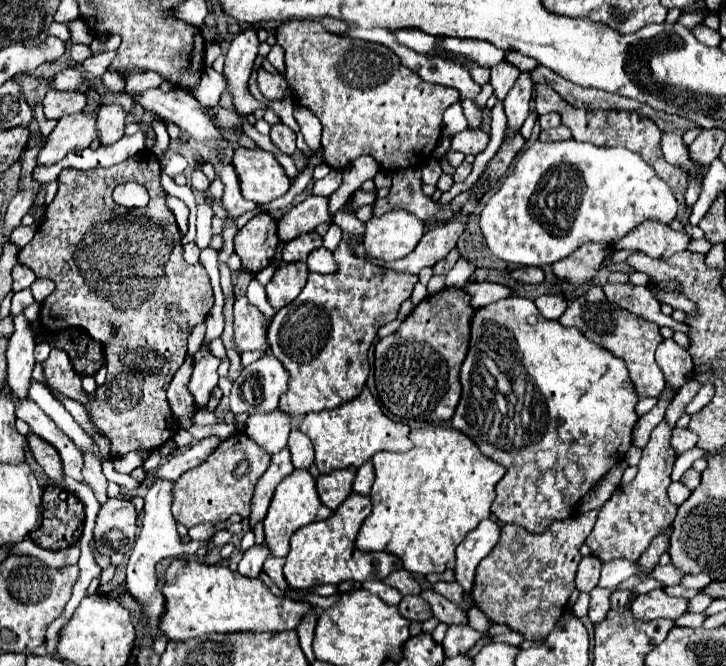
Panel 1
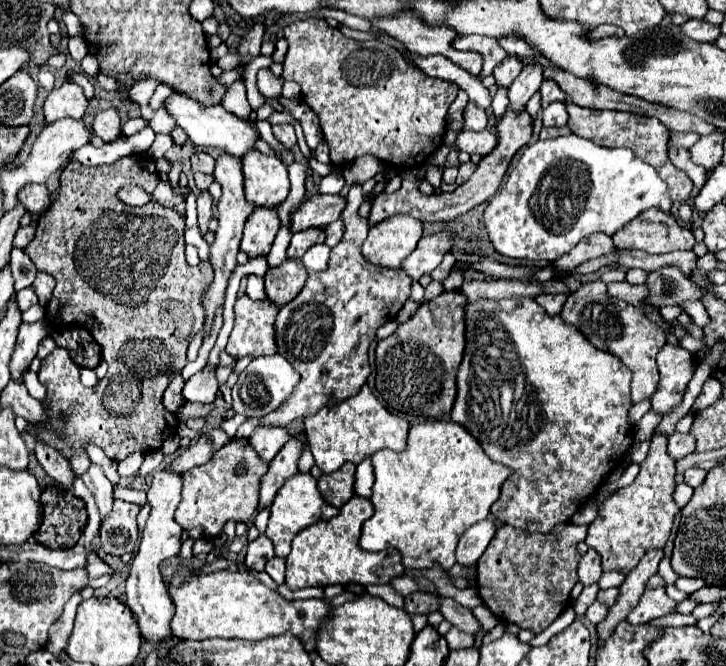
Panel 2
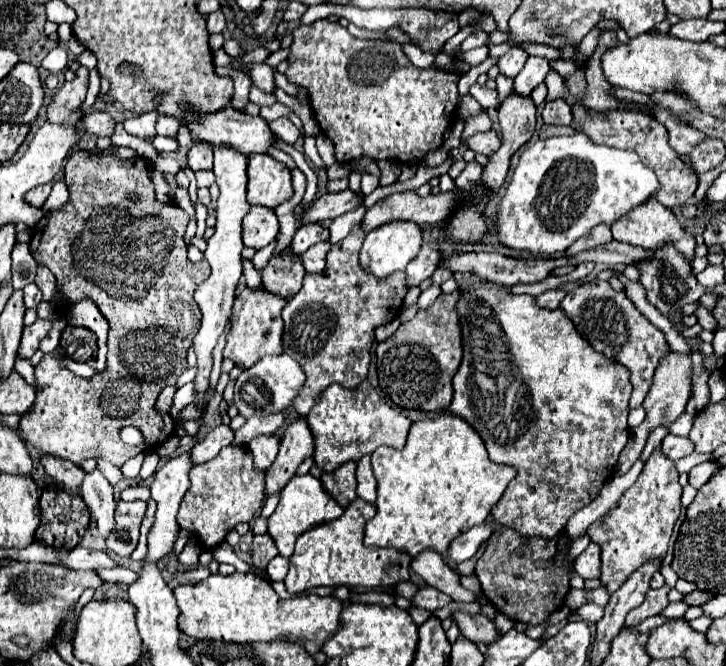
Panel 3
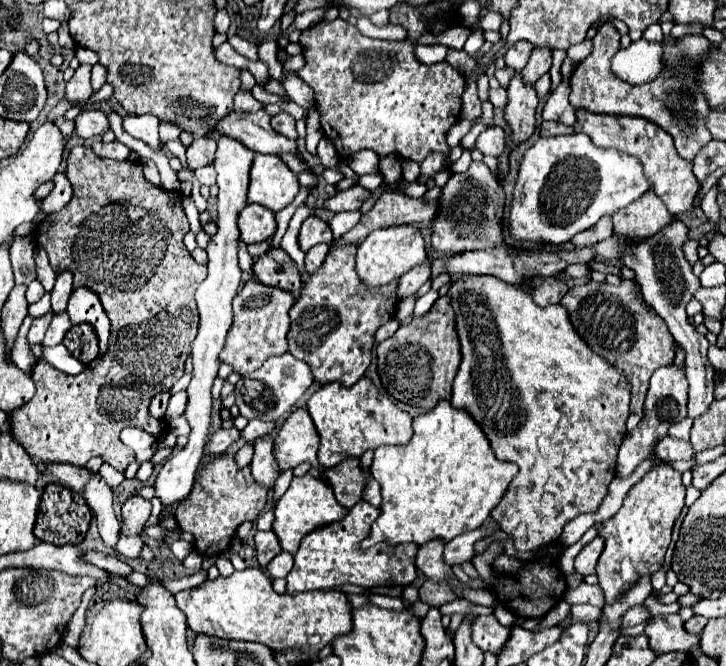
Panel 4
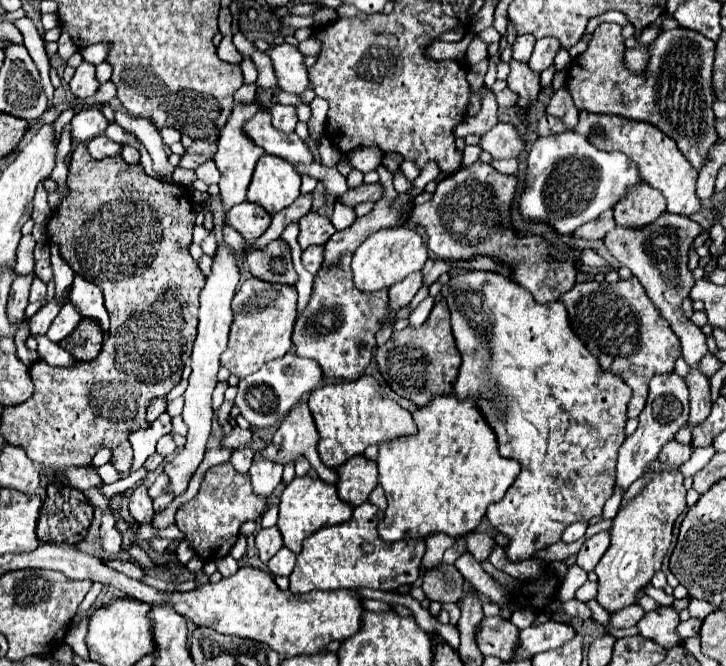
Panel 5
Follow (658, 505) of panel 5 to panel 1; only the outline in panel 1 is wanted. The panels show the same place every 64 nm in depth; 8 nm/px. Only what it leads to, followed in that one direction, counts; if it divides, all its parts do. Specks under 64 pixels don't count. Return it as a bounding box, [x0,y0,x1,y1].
[586,422,678,562]

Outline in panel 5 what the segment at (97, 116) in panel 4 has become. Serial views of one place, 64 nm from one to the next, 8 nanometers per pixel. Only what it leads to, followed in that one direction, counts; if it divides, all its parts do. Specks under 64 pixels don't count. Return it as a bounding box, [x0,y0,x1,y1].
[70,108,108,142]

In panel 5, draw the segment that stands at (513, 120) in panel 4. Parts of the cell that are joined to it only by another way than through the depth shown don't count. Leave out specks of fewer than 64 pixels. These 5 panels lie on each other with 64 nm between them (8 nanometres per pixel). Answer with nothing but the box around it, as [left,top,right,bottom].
[508,60,540,108]

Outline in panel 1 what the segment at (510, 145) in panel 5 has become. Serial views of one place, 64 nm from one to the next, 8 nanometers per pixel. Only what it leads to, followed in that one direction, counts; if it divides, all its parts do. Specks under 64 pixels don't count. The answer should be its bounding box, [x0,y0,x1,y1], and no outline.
[448,130,490,154]

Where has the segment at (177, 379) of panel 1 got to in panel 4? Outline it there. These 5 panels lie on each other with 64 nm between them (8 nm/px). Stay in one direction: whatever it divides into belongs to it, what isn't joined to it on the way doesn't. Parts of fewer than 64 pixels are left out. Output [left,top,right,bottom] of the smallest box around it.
[150,392,170,418]

